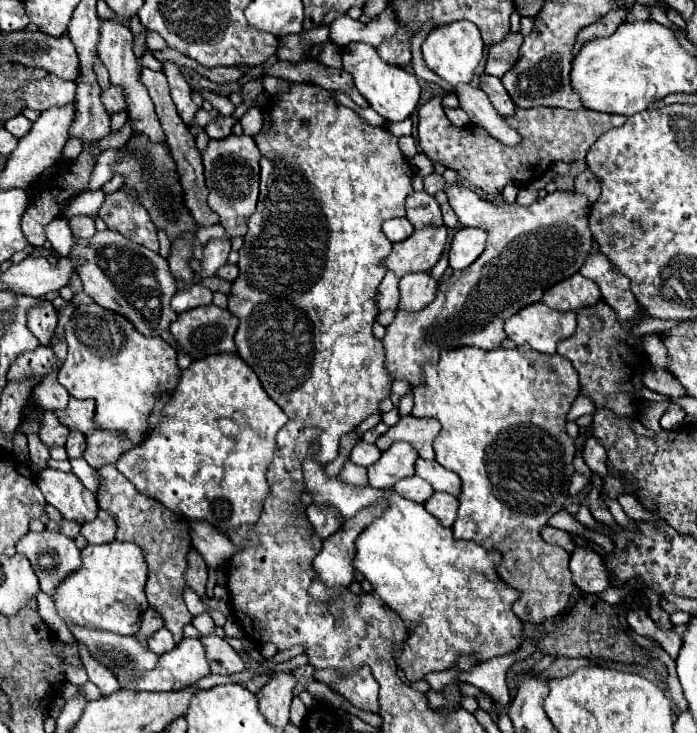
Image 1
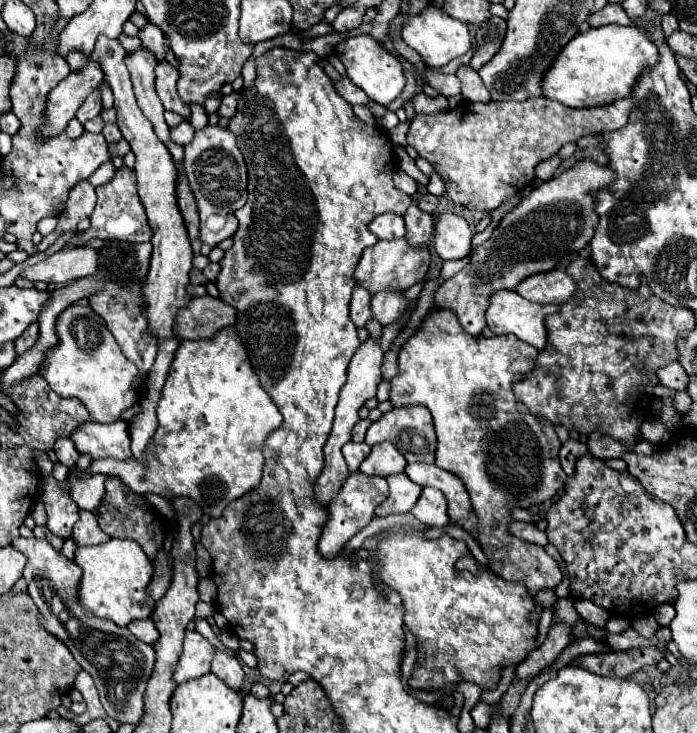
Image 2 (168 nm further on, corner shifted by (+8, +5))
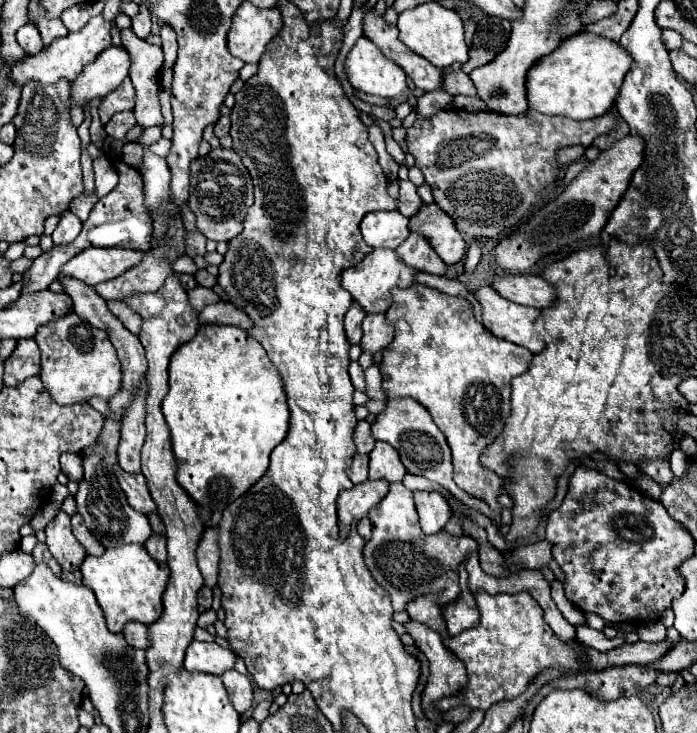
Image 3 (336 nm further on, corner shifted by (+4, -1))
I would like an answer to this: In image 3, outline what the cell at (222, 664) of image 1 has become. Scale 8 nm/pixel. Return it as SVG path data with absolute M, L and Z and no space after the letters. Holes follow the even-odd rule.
M228 670L222 674L222 682L226 686L226 692L228 692L228 698L234 706L234 710L240 716L244 716L252 706L252 684L250 684L248 676L238 674L236 670Z

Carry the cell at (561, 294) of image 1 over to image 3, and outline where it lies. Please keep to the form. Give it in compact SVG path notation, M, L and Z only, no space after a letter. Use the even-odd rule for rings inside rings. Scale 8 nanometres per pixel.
M496 272L492 276L490 286L500 292L506 300L512 300L516 304L532 306L532 308L548 308L556 292L554 288L536 274L508 274L508 272Z

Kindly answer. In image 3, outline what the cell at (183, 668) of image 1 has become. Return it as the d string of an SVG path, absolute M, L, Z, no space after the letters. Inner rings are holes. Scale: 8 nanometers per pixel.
M194 640L184 658L184 668L190 672L208 672L220 676L222 672L234 668L236 654L228 648L218 646L216 642L198 642Z

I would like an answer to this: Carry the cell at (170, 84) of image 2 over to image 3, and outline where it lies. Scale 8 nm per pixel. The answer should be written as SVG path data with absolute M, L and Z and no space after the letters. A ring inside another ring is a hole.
M164 24L162 30L160 30L160 38L162 38L162 50L164 50L164 56L166 56L166 62L168 66L174 64L176 60L176 50L178 50L178 44L176 44L176 32L172 30L172 26Z

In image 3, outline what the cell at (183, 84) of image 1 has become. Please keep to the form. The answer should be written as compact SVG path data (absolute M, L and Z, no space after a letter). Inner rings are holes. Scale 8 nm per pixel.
M150 2L140 4L140 12L132 20L132 32L138 38L146 38L150 34Z

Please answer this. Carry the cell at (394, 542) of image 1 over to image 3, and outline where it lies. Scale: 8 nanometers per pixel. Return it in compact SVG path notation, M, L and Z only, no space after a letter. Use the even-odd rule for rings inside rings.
M428 594L408 604L406 612L412 620L422 622L434 630L438 630L444 638L444 646L452 650L468 670L468 686L452 698L442 698L436 702L440 710L450 710L458 704L464 704L468 708L480 708L488 710L492 704L500 700L512 700L528 688L530 680L536 678L546 668L556 670L578 670L582 666L582 652L580 644L574 640L572 644L562 644L552 628L544 622L544 610L538 606L538 602L528 594L476 594L476 604L482 614L480 626L460 632L458 636L448 636L444 628L442 618L442 606L436 604L438 596Z

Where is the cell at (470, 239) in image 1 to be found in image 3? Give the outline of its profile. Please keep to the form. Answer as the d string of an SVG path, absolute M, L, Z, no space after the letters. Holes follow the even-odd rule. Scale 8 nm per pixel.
M436 204L420 206L420 210L410 218L408 228L410 232L422 234L444 260L444 264L458 264L466 254L466 242L462 234Z

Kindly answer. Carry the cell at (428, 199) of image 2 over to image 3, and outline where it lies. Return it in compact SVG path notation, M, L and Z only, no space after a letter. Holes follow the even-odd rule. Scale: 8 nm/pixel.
M408 180L400 182L400 196L398 196L398 212L404 214L406 218L414 216L414 212L422 206L420 196L416 194L416 186Z

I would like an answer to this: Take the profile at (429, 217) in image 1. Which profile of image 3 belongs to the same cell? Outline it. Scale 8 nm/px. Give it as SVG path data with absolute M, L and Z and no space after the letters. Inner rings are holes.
M410 234L404 240L404 244L400 244L396 254L406 266L412 266L420 272L428 272L428 274L436 274L436 276L444 276L444 272L446 272L446 264L432 250L432 246L426 242L426 238L420 238L418 234Z

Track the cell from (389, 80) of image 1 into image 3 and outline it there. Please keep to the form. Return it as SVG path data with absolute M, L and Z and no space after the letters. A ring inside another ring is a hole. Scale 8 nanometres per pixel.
M366 36L348 52L344 68L350 84L360 92L384 98L396 98L406 92L404 70L386 58Z

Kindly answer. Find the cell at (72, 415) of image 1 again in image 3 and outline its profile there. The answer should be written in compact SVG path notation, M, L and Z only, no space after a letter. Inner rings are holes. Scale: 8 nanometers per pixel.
M116 466L114 472L116 472L116 478L118 478L118 484L122 486L122 490L124 490L126 498L128 498L128 504L140 514L146 514L146 516L154 514L156 504L150 498L150 492L148 492L144 476L142 474L128 474L120 466Z

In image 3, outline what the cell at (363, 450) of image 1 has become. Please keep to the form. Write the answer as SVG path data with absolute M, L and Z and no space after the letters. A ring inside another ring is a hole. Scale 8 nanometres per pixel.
M356 454L354 460L352 460L352 466L348 468L346 474L348 474L348 478L350 478L354 484L366 482L366 480L368 480L368 456Z

